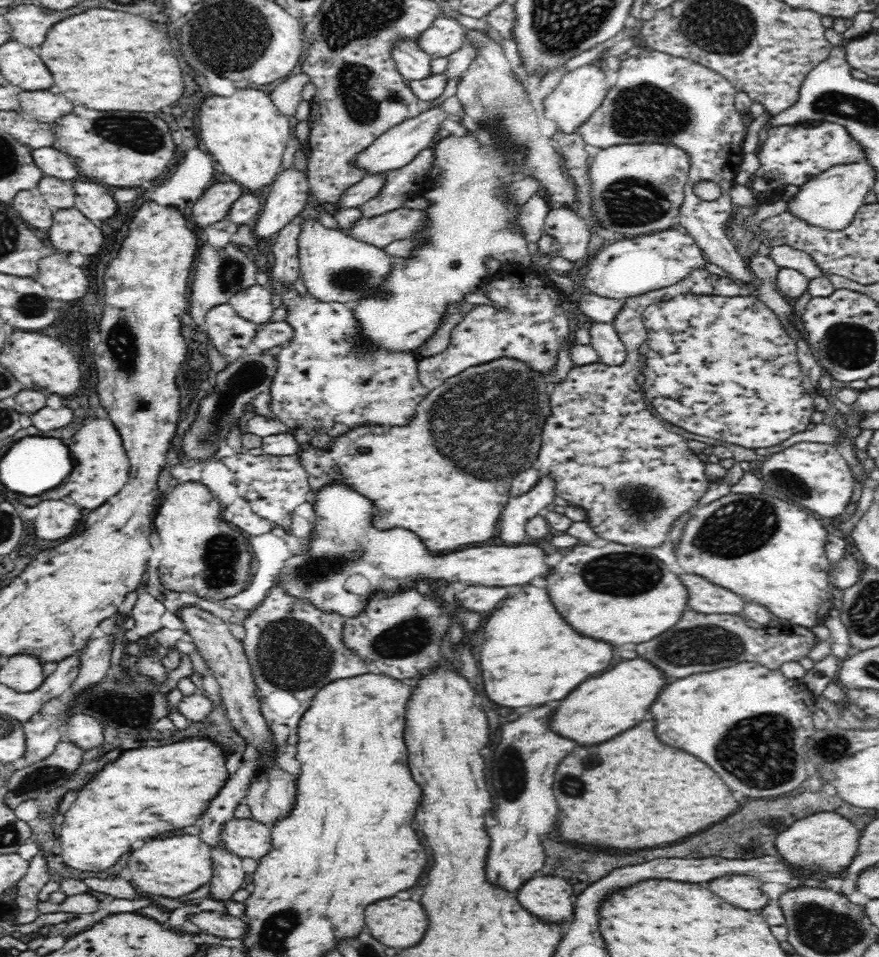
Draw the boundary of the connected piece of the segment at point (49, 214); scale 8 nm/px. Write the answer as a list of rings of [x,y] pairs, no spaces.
[[[30,189],[16,193],[14,200],[10,202],[19,213],[22,221],[33,228],[44,228],[46,232],[53,223],[53,210],[44,201],[40,192]]]

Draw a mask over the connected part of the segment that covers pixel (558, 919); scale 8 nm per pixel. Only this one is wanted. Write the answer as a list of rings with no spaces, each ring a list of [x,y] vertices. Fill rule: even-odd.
[[[535,876],[520,887],[518,902],[536,918],[548,924],[572,924],[572,886],[556,876]]]

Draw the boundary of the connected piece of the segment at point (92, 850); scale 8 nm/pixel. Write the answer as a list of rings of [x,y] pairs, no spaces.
[[[186,738],[172,744],[126,750],[118,760],[104,766],[104,770],[80,790],[76,804],[71,805],[64,814],[64,822],[57,834],[63,847],[64,863],[76,870],[104,871],[124,852],[128,852],[136,840],[194,826],[196,818],[200,818],[204,810],[208,810],[208,804],[218,796],[228,780],[224,762],[224,748],[208,738]]]

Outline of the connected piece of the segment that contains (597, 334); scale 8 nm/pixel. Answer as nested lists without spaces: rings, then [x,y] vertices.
[[[596,322],[587,328],[590,333],[590,347],[598,354],[600,362],[606,366],[616,366],[625,361],[627,350],[620,341],[612,323]]]

